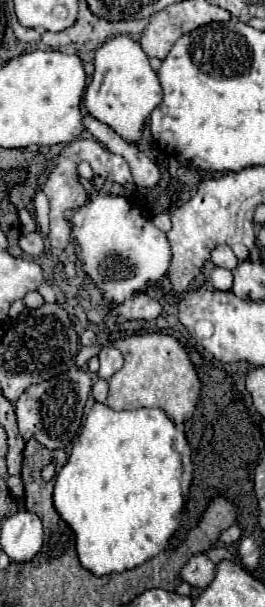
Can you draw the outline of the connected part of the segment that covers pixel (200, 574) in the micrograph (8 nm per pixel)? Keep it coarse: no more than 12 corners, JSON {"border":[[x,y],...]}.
{"border":[[194,555],[180,573],[182,581],[204,589],[214,579],[214,563]]}

